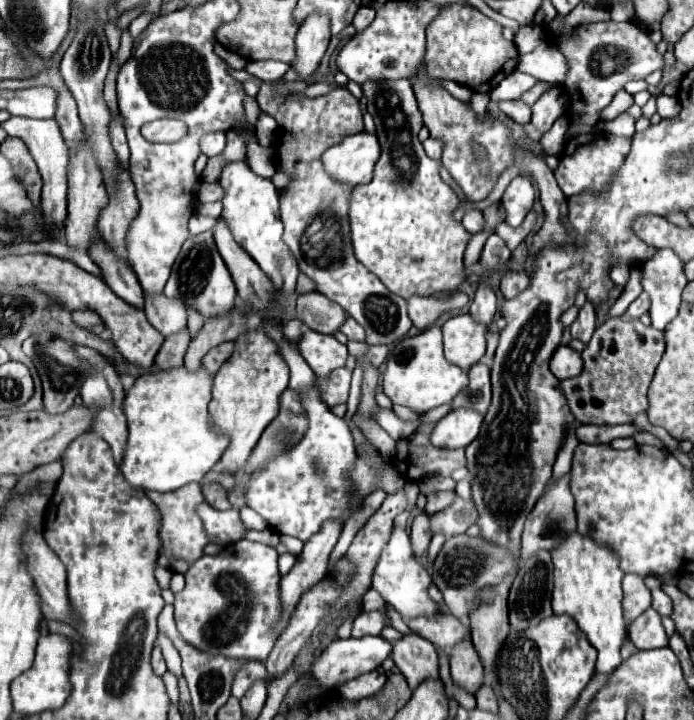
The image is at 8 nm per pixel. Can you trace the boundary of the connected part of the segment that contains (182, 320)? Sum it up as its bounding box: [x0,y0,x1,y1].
[145,298,187,338]

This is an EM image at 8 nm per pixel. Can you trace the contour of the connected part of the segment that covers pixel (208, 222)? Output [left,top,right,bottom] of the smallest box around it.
[189,214,215,236]

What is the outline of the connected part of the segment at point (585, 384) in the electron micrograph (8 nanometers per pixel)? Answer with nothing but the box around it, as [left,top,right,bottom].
[561,318,665,424]

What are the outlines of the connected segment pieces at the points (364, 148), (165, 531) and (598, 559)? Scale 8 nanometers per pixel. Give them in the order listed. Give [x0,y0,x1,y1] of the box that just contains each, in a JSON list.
[[321,132,381,186],[147,484,207,574],[551,532,629,674]]

